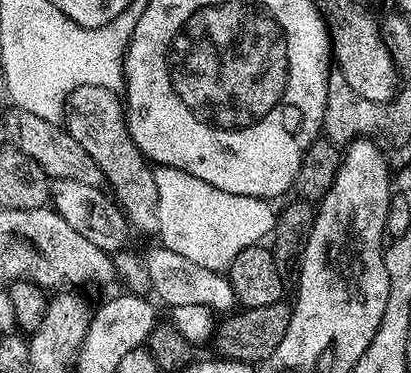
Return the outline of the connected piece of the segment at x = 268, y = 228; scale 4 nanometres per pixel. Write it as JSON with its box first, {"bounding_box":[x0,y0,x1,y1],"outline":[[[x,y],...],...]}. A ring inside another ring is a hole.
{"bounding_box":[155,168,277,273],"outline":[[[160,168],[155,174],[157,183],[157,215],[159,216],[158,240],[162,248],[174,253],[175,257],[184,257],[189,263],[198,263],[201,267],[209,267],[213,271],[223,273],[230,270],[233,259],[245,247],[258,245],[270,238],[275,231],[277,209],[270,200],[249,195],[235,195],[205,183],[205,179],[197,179],[180,169]]]}

